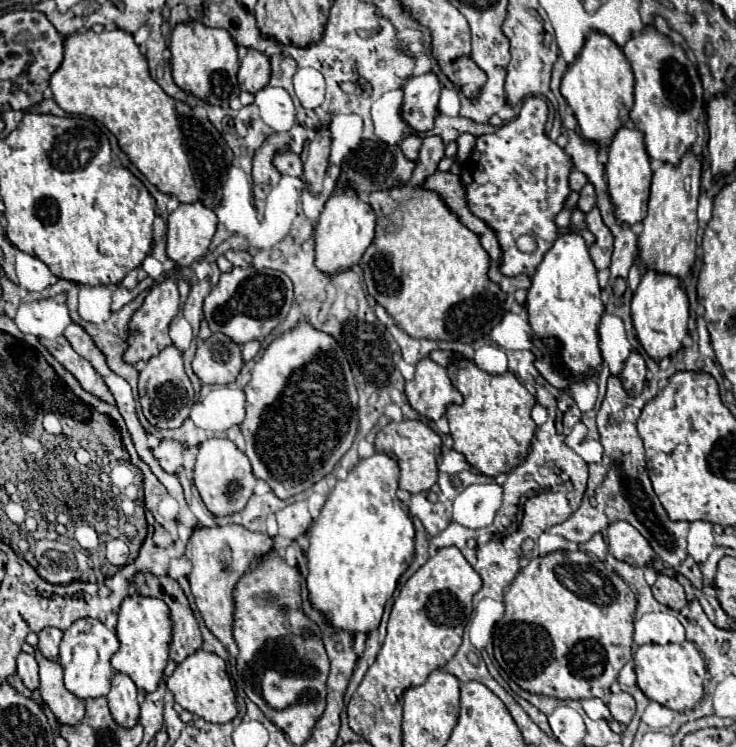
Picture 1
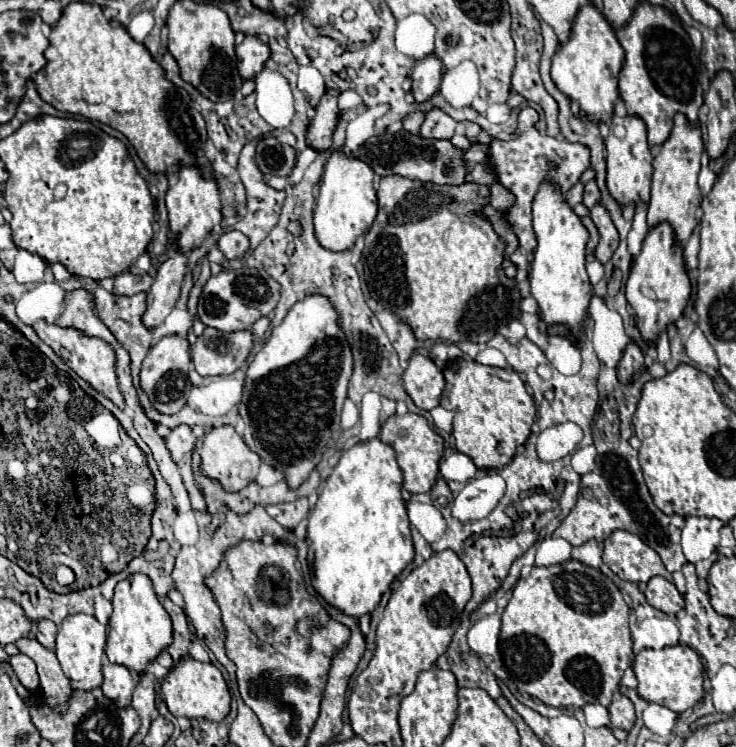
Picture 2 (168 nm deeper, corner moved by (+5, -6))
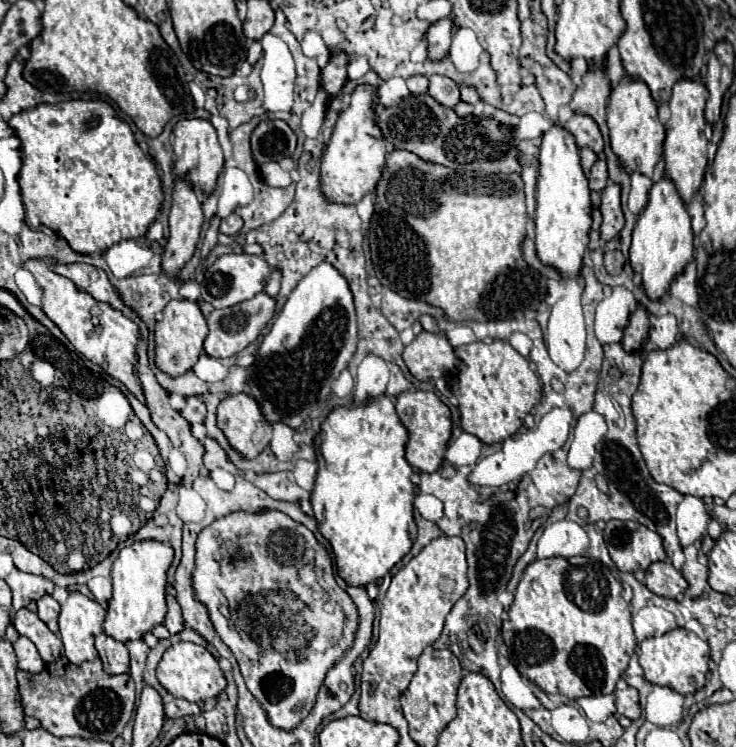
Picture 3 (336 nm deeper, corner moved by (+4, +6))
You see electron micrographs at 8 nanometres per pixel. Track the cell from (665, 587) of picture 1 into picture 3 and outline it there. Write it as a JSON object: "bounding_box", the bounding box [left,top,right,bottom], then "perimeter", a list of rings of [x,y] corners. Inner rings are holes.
{"bounding_box":[645,562,687,598],"perimeter":[[[653,562],[645,572],[645,586],[663,598],[677,598],[687,590],[687,582],[671,562]]]}

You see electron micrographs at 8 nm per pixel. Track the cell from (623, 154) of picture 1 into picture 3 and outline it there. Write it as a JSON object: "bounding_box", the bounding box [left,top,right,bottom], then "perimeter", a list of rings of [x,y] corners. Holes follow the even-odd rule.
{"bounding_box":[607,76,665,178],"perimeter":[[[625,76],[619,82],[619,86],[613,88],[613,92],[609,96],[607,124],[609,124],[611,148],[617,154],[621,168],[627,174],[641,172],[643,176],[651,178],[657,162],[661,160],[665,128],[657,118],[657,104],[651,98],[649,88],[645,84],[641,84],[639,80],[631,80],[629,76]]]}

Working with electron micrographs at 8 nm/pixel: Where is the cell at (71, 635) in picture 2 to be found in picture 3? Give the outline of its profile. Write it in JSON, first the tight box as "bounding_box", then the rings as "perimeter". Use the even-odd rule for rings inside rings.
{"bounding_box":[59,592,105,666],"perimeter":[[[81,592],[69,594],[67,602],[61,606],[59,632],[61,632],[61,640],[63,640],[63,652],[71,664],[79,666],[83,662],[93,662],[97,658],[97,650],[95,650],[93,640],[99,632],[103,632],[103,620],[105,620],[105,610],[95,600],[83,596]]]}

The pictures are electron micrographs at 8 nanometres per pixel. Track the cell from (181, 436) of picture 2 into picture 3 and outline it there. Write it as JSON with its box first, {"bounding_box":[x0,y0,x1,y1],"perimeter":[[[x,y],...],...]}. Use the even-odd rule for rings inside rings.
{"bounding_box":[181,396,207,426],"perimeter":[[[191,396],[185,404],[185,410],[181,412],[181,416],[187,420],[189,426],[201,424],[205,420],[205,414],[207,414],[207,410],[205,410],[205,404],[201,402],[199,396]]]}

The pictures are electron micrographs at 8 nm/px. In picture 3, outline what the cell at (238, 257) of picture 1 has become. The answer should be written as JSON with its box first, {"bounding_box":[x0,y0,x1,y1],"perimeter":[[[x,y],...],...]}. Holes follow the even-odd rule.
{"bounding_box":[221,214,243,236],"perimeter":[[[229,214],[227,218],[221,220],[221,232],[227,236],[235,236],[239,234],[239,230],[243,228],[243,220],[237,214]]]}

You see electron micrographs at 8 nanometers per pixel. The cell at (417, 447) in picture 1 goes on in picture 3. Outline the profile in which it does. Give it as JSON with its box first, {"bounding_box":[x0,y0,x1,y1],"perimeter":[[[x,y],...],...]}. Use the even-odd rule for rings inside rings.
{"bounding_box":[395,392,451,472],"perimeter":[[[403,392],[395,400],[395,410],[401,424],[409,430],[409,440],[405,446],[407,462],[419,472],[435,472],[445,454],[445,446],[451,438],[451,412],[433,392]]]}

